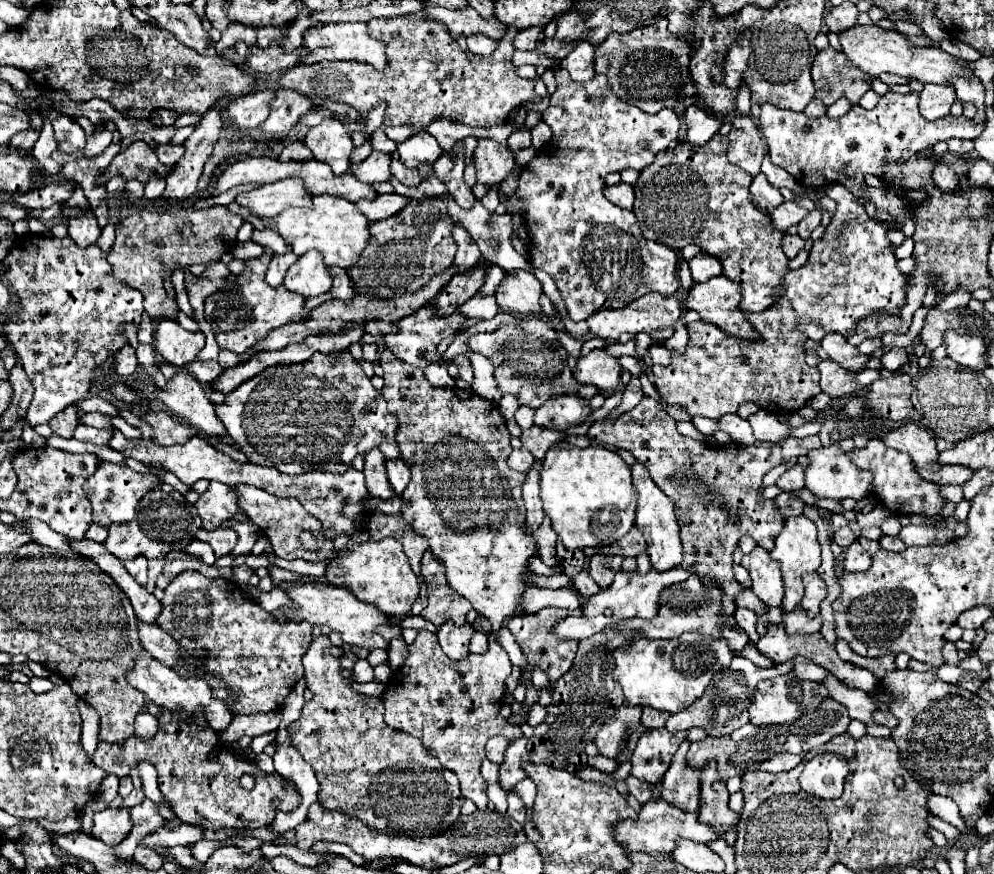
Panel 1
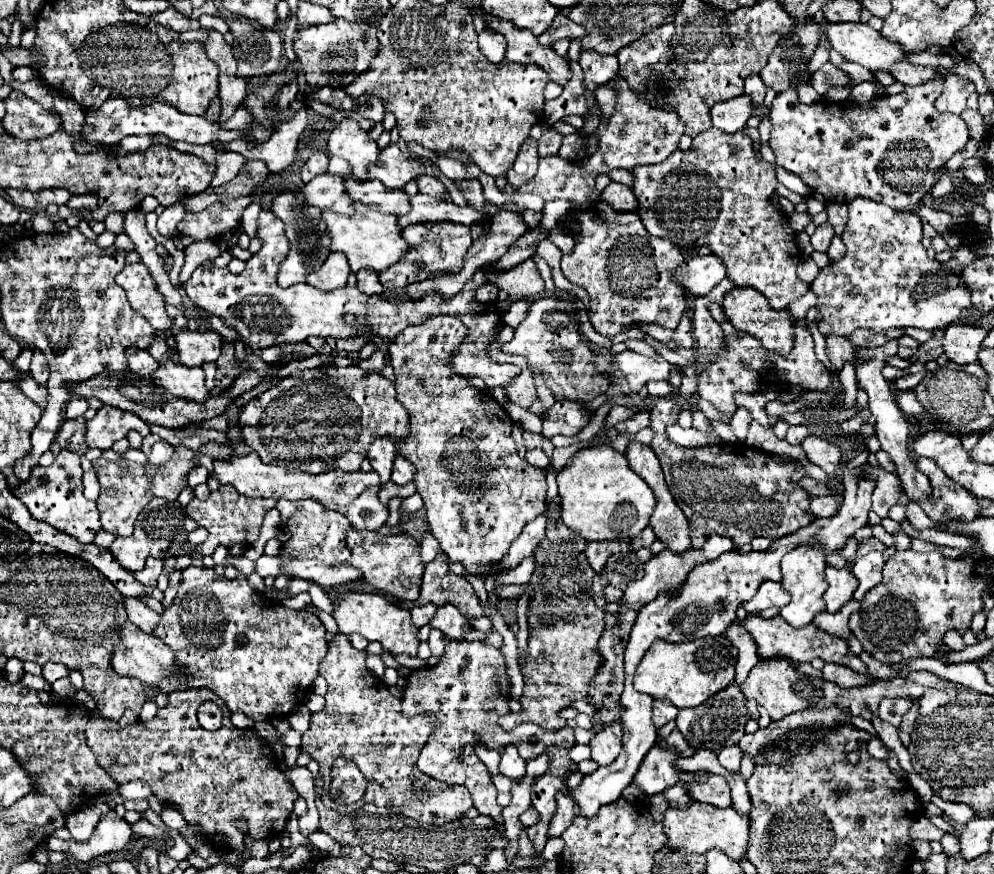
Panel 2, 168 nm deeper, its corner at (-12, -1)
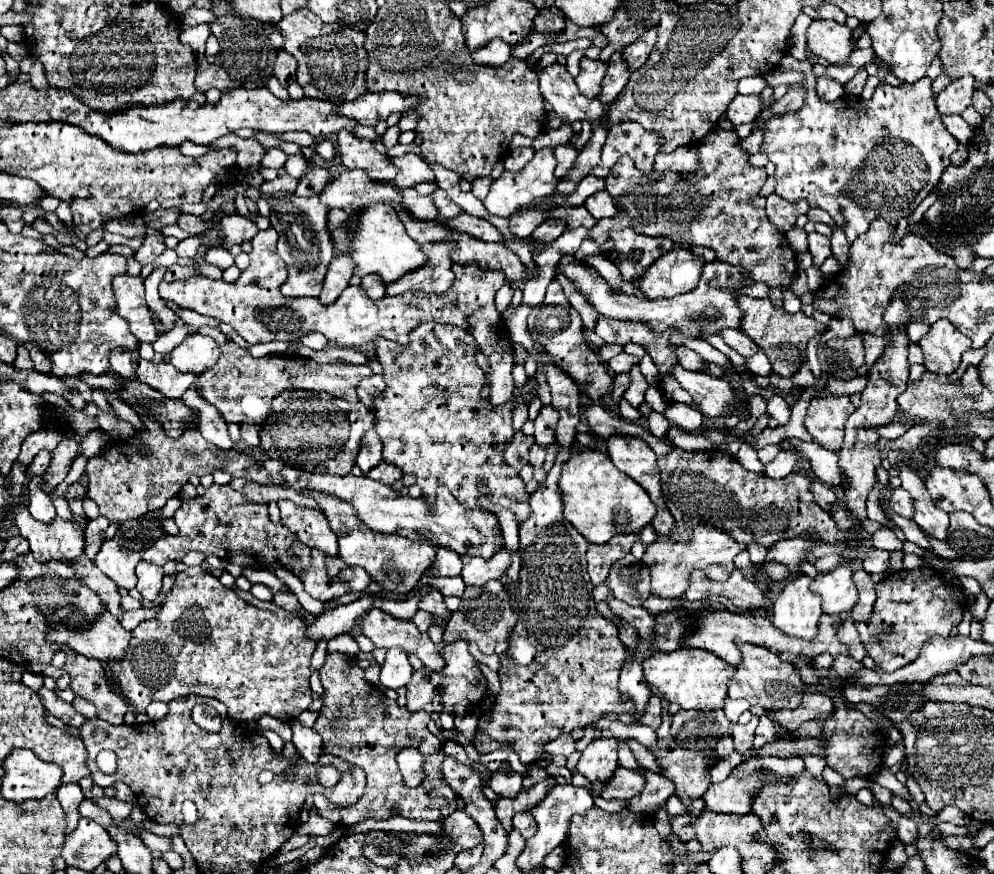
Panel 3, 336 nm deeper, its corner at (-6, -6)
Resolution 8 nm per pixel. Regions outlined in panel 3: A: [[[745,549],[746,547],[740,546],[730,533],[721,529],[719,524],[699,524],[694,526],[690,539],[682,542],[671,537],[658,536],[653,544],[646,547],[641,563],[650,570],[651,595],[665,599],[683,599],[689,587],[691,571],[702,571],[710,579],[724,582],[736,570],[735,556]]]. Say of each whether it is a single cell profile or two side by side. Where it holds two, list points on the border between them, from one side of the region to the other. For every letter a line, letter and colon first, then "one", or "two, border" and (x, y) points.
A: one

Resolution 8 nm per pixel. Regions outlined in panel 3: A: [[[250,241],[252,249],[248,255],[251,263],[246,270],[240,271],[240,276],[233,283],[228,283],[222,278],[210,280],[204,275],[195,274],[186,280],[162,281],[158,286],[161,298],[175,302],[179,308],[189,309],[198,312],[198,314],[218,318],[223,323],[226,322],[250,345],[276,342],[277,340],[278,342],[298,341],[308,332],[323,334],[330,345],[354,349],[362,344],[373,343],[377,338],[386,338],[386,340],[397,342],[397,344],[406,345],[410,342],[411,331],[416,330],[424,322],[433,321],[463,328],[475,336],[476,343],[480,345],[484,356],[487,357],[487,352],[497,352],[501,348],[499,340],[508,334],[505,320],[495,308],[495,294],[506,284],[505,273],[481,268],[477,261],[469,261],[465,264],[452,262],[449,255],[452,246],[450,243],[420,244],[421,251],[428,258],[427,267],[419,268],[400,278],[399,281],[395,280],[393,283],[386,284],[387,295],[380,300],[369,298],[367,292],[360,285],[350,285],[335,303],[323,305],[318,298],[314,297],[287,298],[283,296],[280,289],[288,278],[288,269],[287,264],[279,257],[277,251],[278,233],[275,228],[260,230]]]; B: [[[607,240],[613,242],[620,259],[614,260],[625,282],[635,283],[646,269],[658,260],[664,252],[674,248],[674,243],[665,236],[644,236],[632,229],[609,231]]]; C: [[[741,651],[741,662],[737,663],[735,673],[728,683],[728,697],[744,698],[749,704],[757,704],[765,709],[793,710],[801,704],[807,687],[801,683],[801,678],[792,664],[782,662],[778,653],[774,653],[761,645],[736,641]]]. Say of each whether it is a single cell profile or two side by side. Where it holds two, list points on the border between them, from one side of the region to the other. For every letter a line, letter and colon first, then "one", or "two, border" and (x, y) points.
A: two, border (452, 262), (453, 278), (445, 291), (437, 294), (409, 290), (387, 295)
B: one
C: one

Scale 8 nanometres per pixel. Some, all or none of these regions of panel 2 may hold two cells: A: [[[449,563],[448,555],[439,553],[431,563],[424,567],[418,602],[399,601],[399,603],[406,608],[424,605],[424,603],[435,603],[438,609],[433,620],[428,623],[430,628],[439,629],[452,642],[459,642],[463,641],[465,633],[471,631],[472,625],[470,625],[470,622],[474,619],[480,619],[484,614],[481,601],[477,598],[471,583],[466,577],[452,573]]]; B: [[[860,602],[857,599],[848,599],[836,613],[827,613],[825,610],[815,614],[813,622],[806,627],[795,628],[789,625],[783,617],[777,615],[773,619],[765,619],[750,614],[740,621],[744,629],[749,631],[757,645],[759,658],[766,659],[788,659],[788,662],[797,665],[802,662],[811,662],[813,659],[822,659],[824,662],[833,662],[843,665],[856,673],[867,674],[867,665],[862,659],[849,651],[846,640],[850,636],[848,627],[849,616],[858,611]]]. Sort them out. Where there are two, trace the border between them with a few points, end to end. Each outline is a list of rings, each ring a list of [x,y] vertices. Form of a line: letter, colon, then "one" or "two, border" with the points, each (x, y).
A: two, border (438, 608), (445, 603), (452, 604), (469, 622)
B: two, border (811, 624), (828, 633), (845, 640)

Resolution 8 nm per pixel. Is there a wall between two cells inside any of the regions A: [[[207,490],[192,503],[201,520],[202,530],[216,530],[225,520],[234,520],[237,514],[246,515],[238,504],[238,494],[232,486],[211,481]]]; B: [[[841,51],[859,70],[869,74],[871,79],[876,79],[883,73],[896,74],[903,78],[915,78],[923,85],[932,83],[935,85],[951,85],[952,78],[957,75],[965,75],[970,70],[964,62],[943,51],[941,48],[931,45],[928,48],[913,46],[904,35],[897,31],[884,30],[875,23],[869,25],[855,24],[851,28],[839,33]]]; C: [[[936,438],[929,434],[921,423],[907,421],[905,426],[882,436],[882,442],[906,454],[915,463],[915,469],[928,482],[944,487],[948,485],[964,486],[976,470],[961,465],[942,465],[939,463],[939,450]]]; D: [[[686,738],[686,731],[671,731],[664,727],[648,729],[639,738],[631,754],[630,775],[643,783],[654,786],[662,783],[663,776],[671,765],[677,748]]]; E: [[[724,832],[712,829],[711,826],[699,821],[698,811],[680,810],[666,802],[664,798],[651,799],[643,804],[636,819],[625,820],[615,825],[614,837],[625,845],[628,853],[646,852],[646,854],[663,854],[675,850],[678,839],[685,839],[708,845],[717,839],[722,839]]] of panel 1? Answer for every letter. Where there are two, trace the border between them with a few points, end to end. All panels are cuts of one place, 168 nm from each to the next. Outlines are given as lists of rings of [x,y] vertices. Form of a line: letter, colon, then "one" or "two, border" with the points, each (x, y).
A: one
B: one
C: one
D: one
E: one

